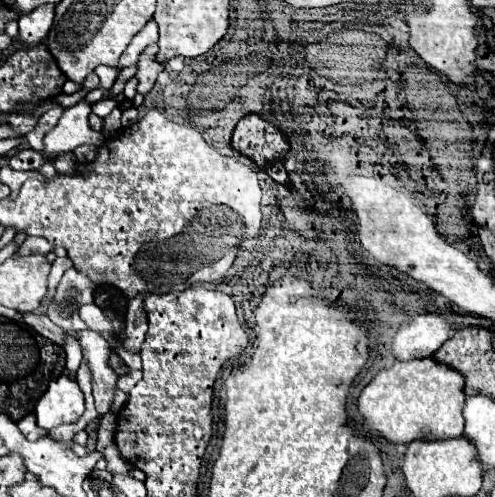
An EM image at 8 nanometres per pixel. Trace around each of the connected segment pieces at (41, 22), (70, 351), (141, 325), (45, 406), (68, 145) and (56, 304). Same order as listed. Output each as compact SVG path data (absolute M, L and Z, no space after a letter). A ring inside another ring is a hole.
M38 6L38 10L32 10L30 14L24 14L18 20L20 38L26 46L34 46L42 38L46 38L48 30L52 26L54 10L56 10L56 6Z
M68 336L66 338L66 354L68 354L68 358L66 358L66 370L70 370L70 372L76 372L78 370L78 366L80 366L80 360L82 360L82 352L80 352L80 344L72 338L72 336Z
M136 296L128 302L128 310L126 310L126 340L122 342L124 348L128 352L138 352L142 342L144 342L144 334L148 330L148 316L144 310L144 296Z
M62 374L50 384L50 390L42 394L36 404L38 426L52 430L60 424L76 422L84 414L84 394L76 380Z
M80 100L76 106L66 108L60 122L52 132L46 134L44 138L44 156L48 154L60 154L60 152L72 152L80 144L92 144L92 146L102 146L104 134L94 132L88 124L90 116L90 102Z
M70 268L64 272L60 286L54 294L52 304L48 306L48 316L54 324L66 330L86 330L88 326L80 320L78 308L82 304L90 304L94 300L96 284L86 278L86 274Z

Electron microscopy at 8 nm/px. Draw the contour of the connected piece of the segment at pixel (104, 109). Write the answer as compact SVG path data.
M108 100L108 102L96 102L94 106L92 106L92 112L96 114L96 116L100 116L100 118L106 118L112 110L116 108L116 100Z

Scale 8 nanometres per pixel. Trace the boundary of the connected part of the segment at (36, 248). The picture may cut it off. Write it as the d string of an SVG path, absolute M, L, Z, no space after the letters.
M28 236L22 246L18 248L18 252L14 256L30 256L30 254L48 254L52 252L54 246L46 240L46 238L38 238L38 236Z

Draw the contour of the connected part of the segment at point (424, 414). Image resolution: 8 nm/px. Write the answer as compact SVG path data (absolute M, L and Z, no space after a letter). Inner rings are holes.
M422 358L422 360L410 360L410 362L394 362L394 366L380 370L372 382L362 390L358 398L358 410L364 416L364 428L370 432L380 432L388 442L394 444L408 444L418 438L426 440L446 440L446 438L458 438L464 430L464 418L462 418L462 406L466 402L464 396L464 376L448 368L434 358Z

